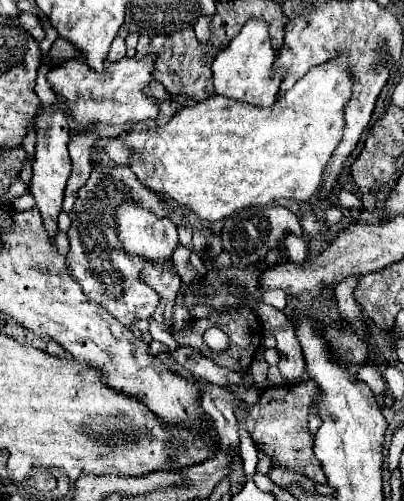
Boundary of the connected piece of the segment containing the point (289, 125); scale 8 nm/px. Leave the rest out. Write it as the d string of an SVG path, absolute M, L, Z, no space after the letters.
M342 53L312 67L270 107L256 107L224 95L214 95L194 107L182 107L164 127L136 129L130 135L110 139L104 145L104 151L114 163L130 167L142 185L158 193L168 193L172 199L190 207L200 219L218 221L238 209L260 205L282 205L302 218L304 211L299 204L309 202L318 193L330 155L342 141L346 127L344 109L352 97L352 87L350 59Z

